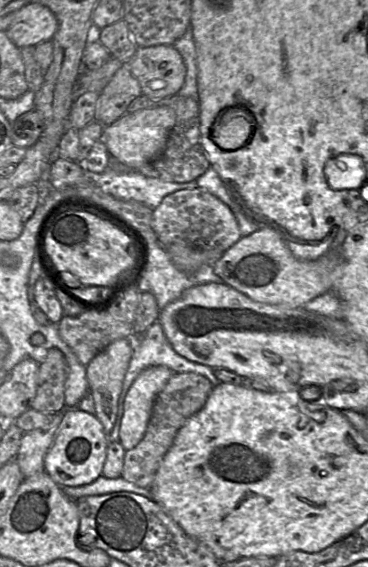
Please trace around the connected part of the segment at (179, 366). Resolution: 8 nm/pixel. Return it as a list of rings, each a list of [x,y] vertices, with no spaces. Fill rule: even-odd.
[[[156,321],[153,325],[151,325],[141,337],[132,337],[128,339],[131,339],[132,341],[134,340],[133,355],[123,380],[122,391],[118,400],[115,423],[112,431],[109,434],[107,434],[108,444],[111,442],[119,442],[119,428],[120,428],[121,418],[123,415],[124,399],[126,397],[126,394],[130,386],[143,370],[153,366],[165,366],[168,367],[170,370],[172,370],[174,373],[199,374],[205,377],[206,379],[208,379],[213,385],[213,387],[221,383],[214,376],[213,369],[211,367],[189,361],[188,359],[176,353],[172,348],[172,346],[170,345],[169,341],[167,340],[163,332],[162,325],[158,321]]]

